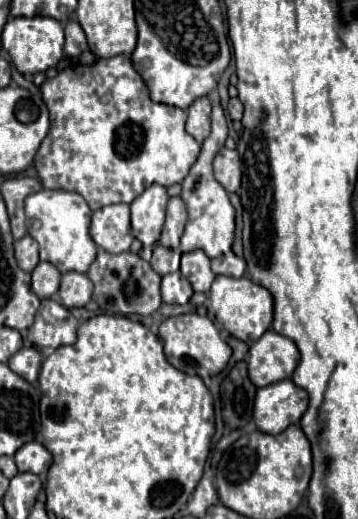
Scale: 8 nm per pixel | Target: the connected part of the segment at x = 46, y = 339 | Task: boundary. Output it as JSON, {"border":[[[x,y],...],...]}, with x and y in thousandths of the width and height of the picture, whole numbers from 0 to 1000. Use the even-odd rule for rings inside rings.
{"border":[[[115,578],[115,593],[98,609],[92,628],[81,632],[81,659],[103,671],[165,671],[204,663],[215,636],[215,617],[204,605],[154,578]]]}

